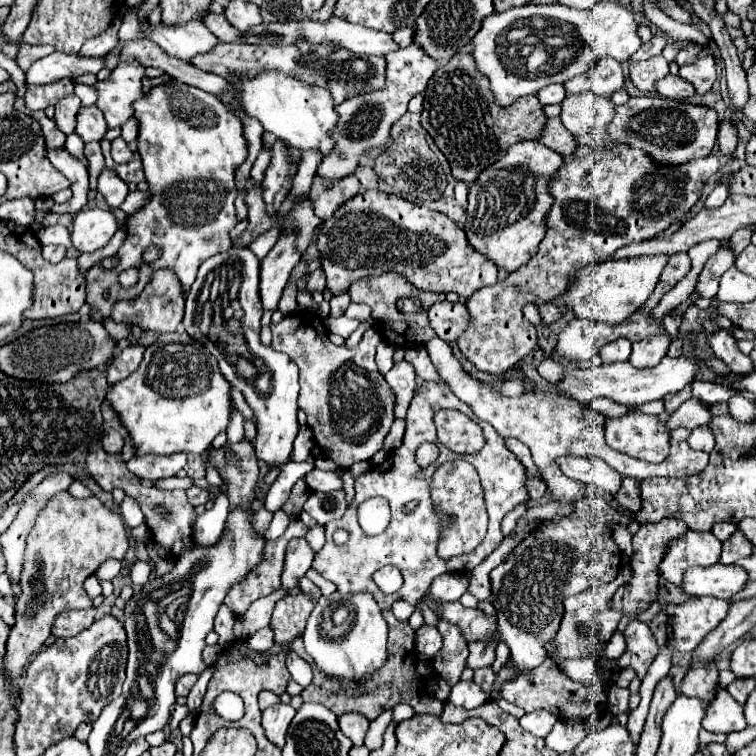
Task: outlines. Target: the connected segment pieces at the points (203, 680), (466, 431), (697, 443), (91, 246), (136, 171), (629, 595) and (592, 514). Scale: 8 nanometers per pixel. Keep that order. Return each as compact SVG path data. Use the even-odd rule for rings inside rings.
M214 666L207 667L204 672L199 676L197 682L190 690L187 696L187 706L189 709L195 713L199 713L199 708L201 707L203 697L206 693L207 685L215 671Z
M439 410L435 414L435 426L439 440L457 454L469 454L483 448L483 432L459 410Z
M699 426L691 432L691 446L697 450L705 450L709 452L715 446L715 436L711 432L709 426Z
M81 210L73 220L73 246L83 252L95 252L103 248L117 232L117 222L109 210Z
M131 160L131 162L127 162L127 164L119 164L119 166L115 166L115 172L117 172L117 176L123 180L123 182L135 182L135 184L139 184L139 182L143 182L145 180L145 176L143 176L143 166L141 166L141 160Z
M667 518L659 522L643 522L639 532L633 534L633 558L631 558L631 570L633 576L627 584L623 584L617 594L611 600L611 608L621 612L621 616L641 614L657 600L657 582L659 582L659 558L663 558L663 550L667 550L669 538L679 538L685 534L687 526L685 522L679 522L677 518Z
M599 498L599 502L595 502L593 506L591 504L581 506L579 512L575 510L571 516L543 522L539 530L535 530L529 538L525 538L495 570L491 570L491 584L493 584L491 604L497 610L497 624L499 624L497 630L501 632L501 640L507 642L509 646L511 660L515 666L535 668L539 666L539 662L547 658L547 652L543 646L545 642L553 640L559 630L559 622L563 616L563 598L567 594L577 594L581 590L591 588L593 584L605 586L611 580L615 580L621 566L621 552L611 540L611 532L607 524L617 522L621 526L627 526L631 520L633 520L633 514L619 510L611 506L607 500Z

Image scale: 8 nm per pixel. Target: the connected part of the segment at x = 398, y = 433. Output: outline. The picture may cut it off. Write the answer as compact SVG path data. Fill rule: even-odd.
M395 420L393 426L391 426L391 432L385 438L385 450L391 452L391 450L399 448L403 444L403 434L405 434L405 420L403 422Z

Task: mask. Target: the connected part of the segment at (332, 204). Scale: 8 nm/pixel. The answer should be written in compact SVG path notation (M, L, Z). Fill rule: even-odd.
M347 176L335 182L331 188L327 188L327 184L321 178L315 178L309 194L315 202L315 214L321 220L329 220L335 214L335 210L339 210L347 200L351 200L359 192L359 188L361 184L357 176Z

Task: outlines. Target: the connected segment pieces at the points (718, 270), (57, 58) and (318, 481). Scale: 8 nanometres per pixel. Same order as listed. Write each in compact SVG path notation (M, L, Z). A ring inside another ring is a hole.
M721 240L721 248L717 250L717 254L713 254L701 276L697 282L697 292L699 294L717 294L717 286L719 286L719 278L723 276L723 272L727 272L731 266L735 264L735 256L731 252L731 242L729 240Z
M53 52L27 70L27 84L49 84L61 78L77 78L81 74L97 74L105 68L105 56L87 58L81 54Z
M313 470L311 474L307 474L307 484L309 484L311 490L323 490L323 492L343 488L343 482L341 482L341 478L337 474L323 472L323 470Z

